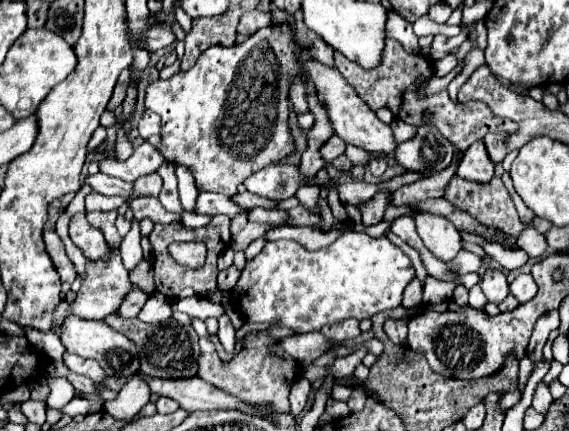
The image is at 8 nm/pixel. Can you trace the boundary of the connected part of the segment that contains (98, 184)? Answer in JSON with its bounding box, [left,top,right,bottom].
[84,172,132,196]

